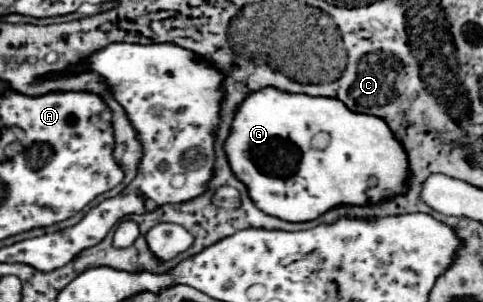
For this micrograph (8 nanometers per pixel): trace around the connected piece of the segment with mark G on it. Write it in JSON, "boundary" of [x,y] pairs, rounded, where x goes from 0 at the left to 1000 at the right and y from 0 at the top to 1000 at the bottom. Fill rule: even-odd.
{"boundary":[[[565,288],[507,321],[491,361],[466,500],[482,573],[511,613],[528,679],[553,712],[602,738],[652,732],[698,679],[776,679],[785,659],[801,659],[801,646],[834,646],[834,606],[843,606],[843,500],[834,500],[834,474],[826,474],[793,394],[731,374],[702,328],[598,315]],[[665,440],[681,447],[673,474],[660,460]]]}

